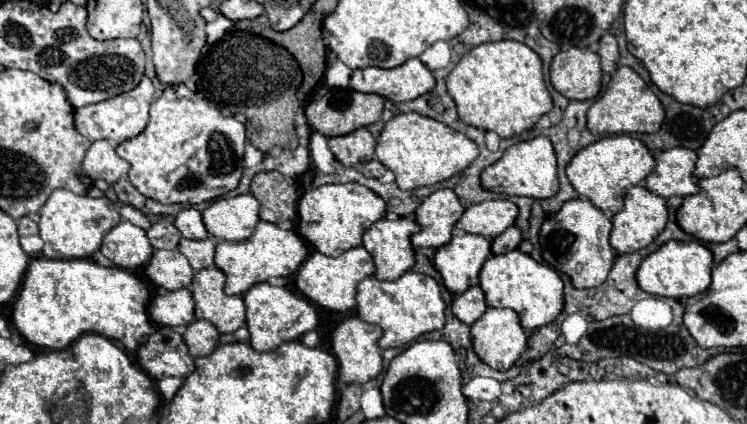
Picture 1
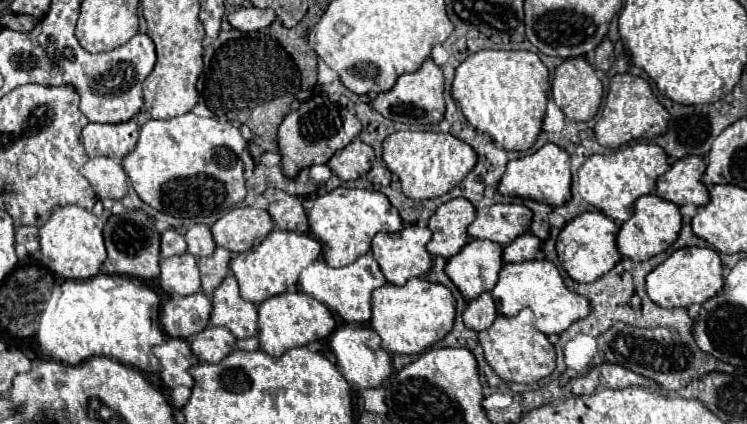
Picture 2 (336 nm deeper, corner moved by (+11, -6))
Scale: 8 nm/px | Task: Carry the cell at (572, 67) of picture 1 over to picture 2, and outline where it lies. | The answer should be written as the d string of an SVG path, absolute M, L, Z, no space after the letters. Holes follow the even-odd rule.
M573 57L565 59L555 69L551 91L553 101L565 117L589 121L601 105L603 85L595 75L595 69L583 57Z

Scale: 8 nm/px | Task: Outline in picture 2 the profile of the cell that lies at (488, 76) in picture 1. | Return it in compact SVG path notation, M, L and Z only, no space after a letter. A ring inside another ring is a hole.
M485 49L469 55L457 69L451 95L465 119L479 131L509 151L527 151L541 133L547 107L549 71L531 51Z

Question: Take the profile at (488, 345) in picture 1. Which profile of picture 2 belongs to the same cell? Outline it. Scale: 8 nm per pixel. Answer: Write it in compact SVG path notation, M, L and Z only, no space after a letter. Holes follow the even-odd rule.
M521 311L515 317L503 317L499 315L497 321L485 331L481 331L479 345L483 347L485 361L491 365L491 369L509 383L535 383L541 377L549 375L555 369L555 349L549 343L547 335L533 329L529 323L531 311Z

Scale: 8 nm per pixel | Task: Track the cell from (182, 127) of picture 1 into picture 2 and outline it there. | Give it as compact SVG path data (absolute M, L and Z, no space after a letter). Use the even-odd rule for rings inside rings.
M185 113L171 119L149 119L141 125L141 135L137 147L123 157L123 169L131 179L137 195L153 209L173 215L173 217L207 217L211 213L221 213L231 209L245 197L245 177L241 153L247 147L239 127L233 123L221 123L213 117L197 117L195 113Z

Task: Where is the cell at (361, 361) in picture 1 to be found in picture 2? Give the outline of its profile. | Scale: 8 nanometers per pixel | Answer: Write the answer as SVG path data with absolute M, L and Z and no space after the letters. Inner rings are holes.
M339 327L329 337L329 345L337 357L337 367L341 375L353 389L379 387L391 375L391 355L381 347L379 335L369 327Z

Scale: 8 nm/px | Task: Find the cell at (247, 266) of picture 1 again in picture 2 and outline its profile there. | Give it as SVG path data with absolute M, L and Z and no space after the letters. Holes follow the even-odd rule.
M273 229L255 249L233 255L233 259L229 261L229 269L239 283L241 297L251 303L261 303L273 295L285 293L291 285L295 285L301 269L307 263L315 261L319 253L321 253L321 243L315 237L305 233Z

